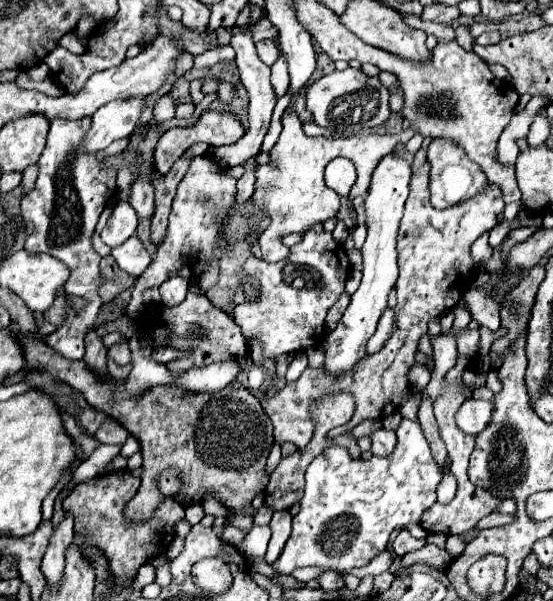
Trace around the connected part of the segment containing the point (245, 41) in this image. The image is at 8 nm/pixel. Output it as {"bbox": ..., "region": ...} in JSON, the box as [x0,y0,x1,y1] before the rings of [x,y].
{"bbox":[212,31,278,167],"region":[[[242,31],[238,35],[234,35],[230,39],[230,45],[234,47],[236,51],[236,63],[238,63],[238,70],[240,81],[244,85],[249,95],[248,105],[248,121],[249,126],[244,133],[242,139],[238,139],[234,145],[228,145],[228,147],[216,147],[212,153],[216,155],[216,159],[224,165],[224,167],[236,167],[240,165],[242,161],[246,161],[248,157],[254,157],[258,151],[260,151],[260,145],[262,145],[262,139],[268,131],[268,125],[270,125],[270,117],[272,117],[272,109],[278,101],[274,89],[272,89],[272,83],[270,83],[270,67],[264,65],[258,55],[256,55],[256,49],[254,49],[254,41],[250,37],[248,31]]]}

